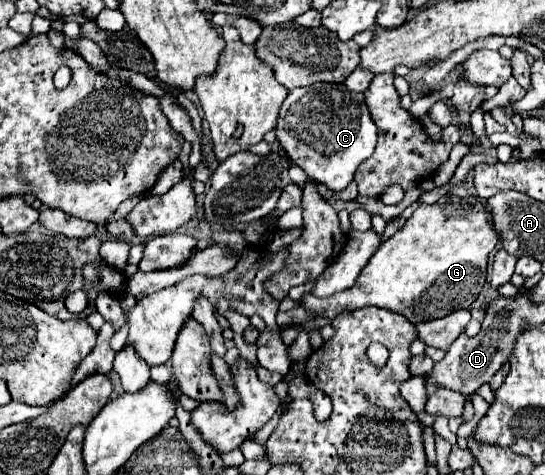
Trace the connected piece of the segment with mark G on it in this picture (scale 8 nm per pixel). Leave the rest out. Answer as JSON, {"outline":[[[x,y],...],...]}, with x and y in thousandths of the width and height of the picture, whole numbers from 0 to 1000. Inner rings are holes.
{"outline":[[[826,402],[796,432],[771,432],[756,448],[756,457],[741,469],[741,478],[734,486],[727,486],[727,495],[719,495],[708,512],[697,516],[697,524],[683,537],[675,558],[664,566],[650,604],[642,604],[628,617],[613,617],[602,629],[583,629],[572,617],[565,617],[565,621],[558,621],[554,642],[565,655],[576,655],[580,663],[591,663],[602,672],[613,672],[628,655],[653,655],[653,651],[664,651],[675,642],[734,659],[752,680],[818,667],[833,651],[859,651],[873,634],[881,608],[892,596],[895,537],[906,528],[914,503],[917,503],[917,495],[910,491],[910,482],[903,474],[903,457],[892,440],[892,427],[866,406]]]}

